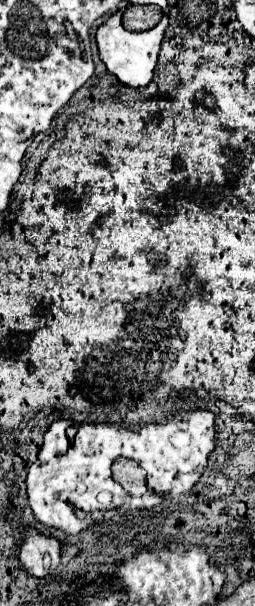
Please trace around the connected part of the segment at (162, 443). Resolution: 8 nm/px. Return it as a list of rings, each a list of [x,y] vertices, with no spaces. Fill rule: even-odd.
[[[207,410],[173,414],[167,416],[165,424],[147,422],[137,430],[127,430],[123,424],[75,424],[57,420],[45,432],[39,456],[27,474],[25,482],[29,504],[43,526],[53,526],[67,534],[79,534],[83,528],[119,516],[127,510],[153,508],[159,501],[153,501],[153,495],[147,494],[149,490],[155,490],[157,494],[189,492],[199,480],[207,464],[207,456],[215,450],[215,446],[215,416]],[[67,426],[79,426],[71,438],[67,436]],[[119,456],[133,458],[145,470],[147,492],[143,496],[129,496],[129,492],[111,478],[111,464]]]

